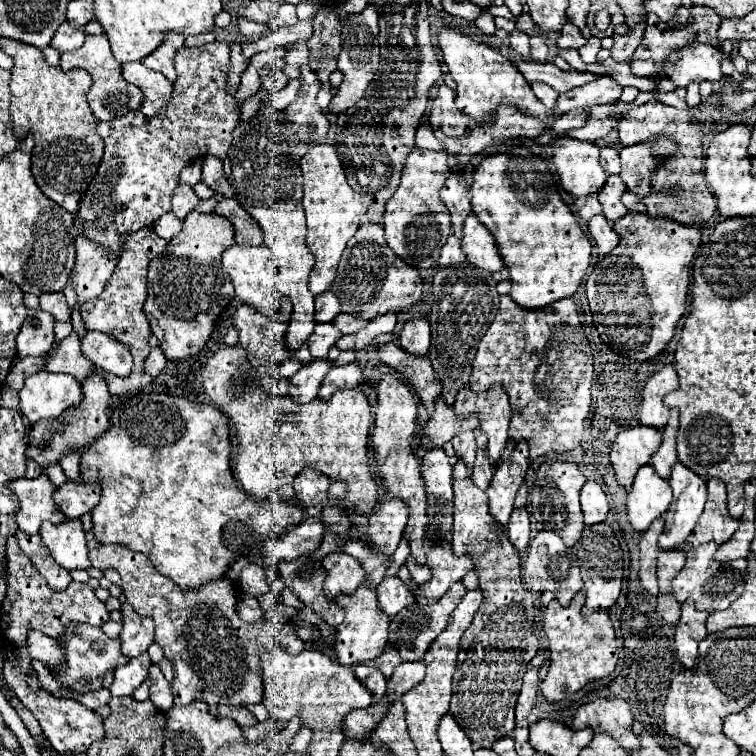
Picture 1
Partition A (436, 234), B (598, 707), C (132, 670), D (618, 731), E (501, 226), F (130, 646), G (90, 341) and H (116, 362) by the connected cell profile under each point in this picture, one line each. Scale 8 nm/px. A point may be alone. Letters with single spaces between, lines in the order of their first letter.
A
B D
C
E
F
G H

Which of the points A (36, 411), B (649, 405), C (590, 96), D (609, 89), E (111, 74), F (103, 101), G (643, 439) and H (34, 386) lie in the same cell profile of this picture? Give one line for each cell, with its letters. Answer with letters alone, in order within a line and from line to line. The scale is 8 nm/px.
A H
B
C D
E F
G

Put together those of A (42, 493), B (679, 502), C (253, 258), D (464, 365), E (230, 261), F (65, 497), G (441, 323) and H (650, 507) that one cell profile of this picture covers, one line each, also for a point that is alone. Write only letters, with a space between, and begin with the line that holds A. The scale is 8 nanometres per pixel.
A
B
C E
D G
F
H

